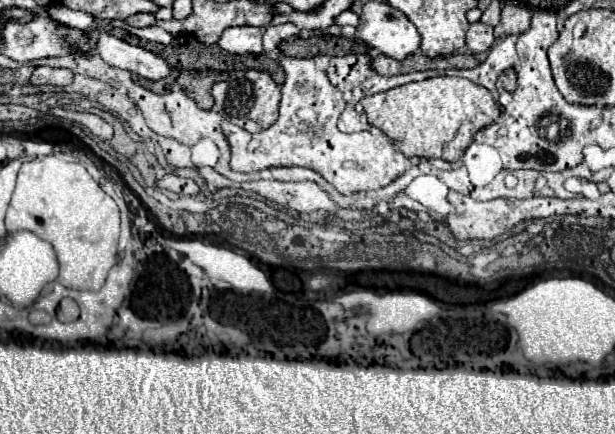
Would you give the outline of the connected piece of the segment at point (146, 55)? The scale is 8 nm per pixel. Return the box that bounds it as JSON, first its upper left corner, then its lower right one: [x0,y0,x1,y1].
[98,33,170,81]

